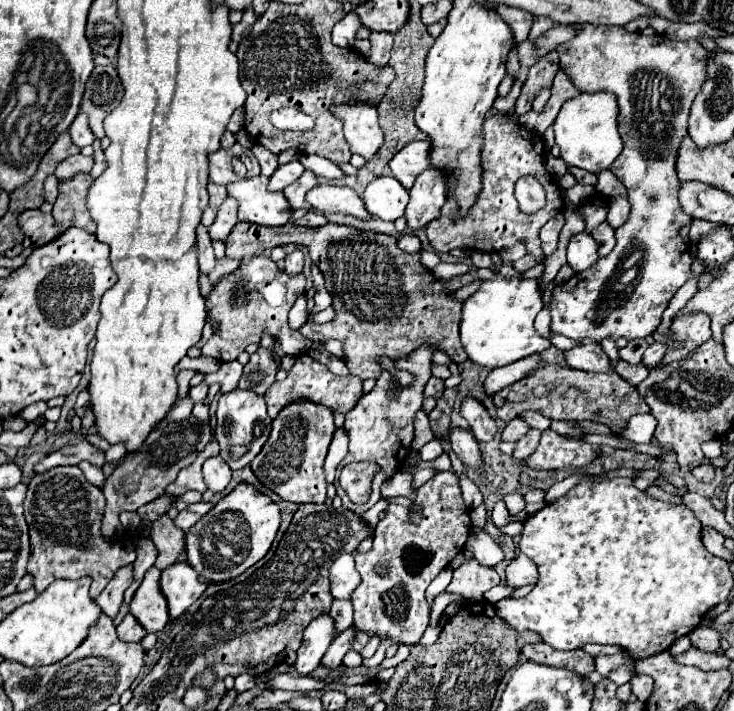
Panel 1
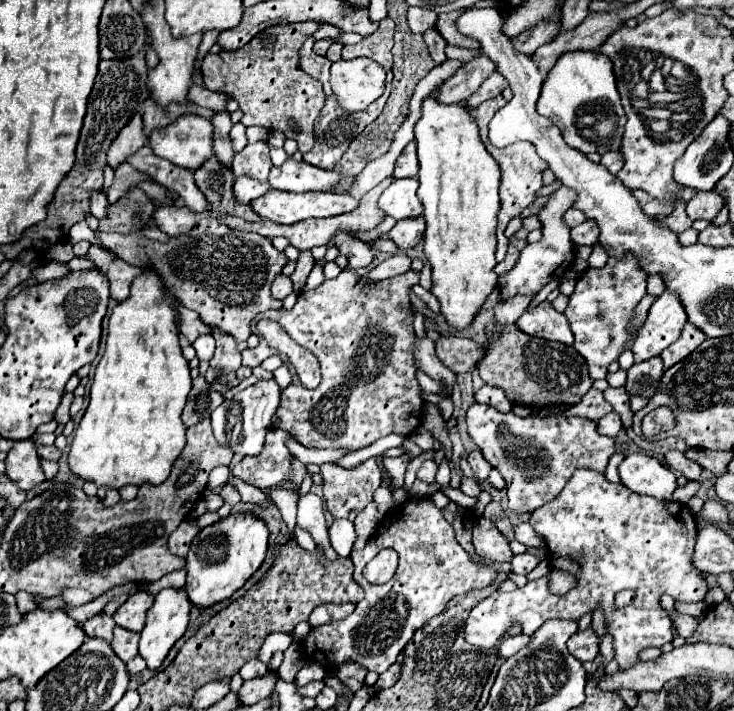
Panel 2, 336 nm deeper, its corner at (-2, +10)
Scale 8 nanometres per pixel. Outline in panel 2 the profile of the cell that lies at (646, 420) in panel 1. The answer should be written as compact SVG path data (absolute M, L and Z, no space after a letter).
M610 412L610 414L602 416L596 424L598 424L598 432L600 434L612 436L612 438L622 430L622 422L620 422L620 416L616 412Z

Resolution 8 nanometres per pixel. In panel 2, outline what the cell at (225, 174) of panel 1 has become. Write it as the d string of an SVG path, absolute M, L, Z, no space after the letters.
M182 114L172 124L152 130L148 144L156 156L196 170L212 156L212 124L202 116Z

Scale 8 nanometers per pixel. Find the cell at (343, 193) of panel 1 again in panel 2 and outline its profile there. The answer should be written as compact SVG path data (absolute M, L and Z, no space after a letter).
M288 158L282 166L272 166L268 174L268 184L284 192L308 192L308 190L328 190L340 176L334 170L316 168L304 160Z

